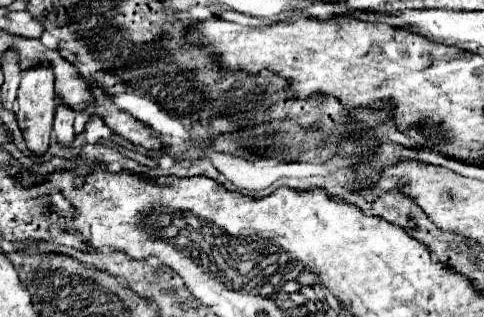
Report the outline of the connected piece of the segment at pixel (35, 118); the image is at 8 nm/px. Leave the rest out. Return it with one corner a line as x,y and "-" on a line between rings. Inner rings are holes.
36,65
36,69
22,71
22,81
20,81
18,99
16,99
16,119
18,119
18,125
24,133
26,147
36,155
42,155
48,149
52,119
54,119
54,107
56,107
56,89
54,89
52,69
48,69
48,65
46,67

